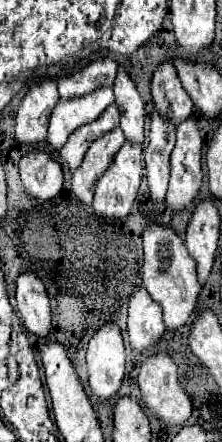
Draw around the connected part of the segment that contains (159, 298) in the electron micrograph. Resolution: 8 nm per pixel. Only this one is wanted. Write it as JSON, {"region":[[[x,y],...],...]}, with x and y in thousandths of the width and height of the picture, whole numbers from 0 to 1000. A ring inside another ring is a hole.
{"region":[[[676,509],[649,532],[649,604],[640,604],[640,631],[649,649],[667,654],[676,672],[730,690],[739,699],[739,735],[748,744],[793,744],[829,735],[856,713],[883,699],[892,663],[910,645],[883,627],[883,600],[874,586],[847,577],[829,545],[802,536],[784,514],[748,509]]]}

